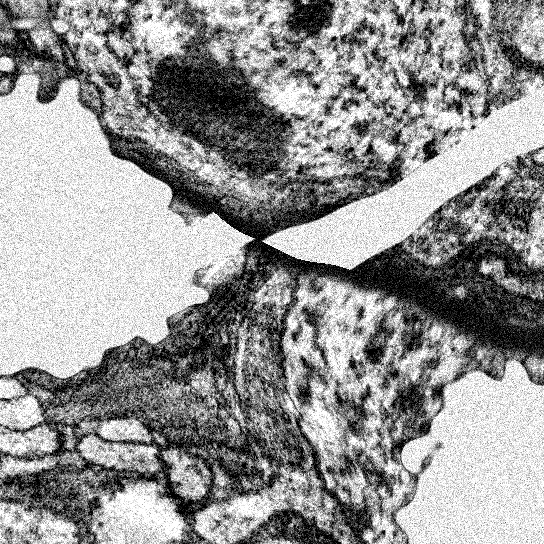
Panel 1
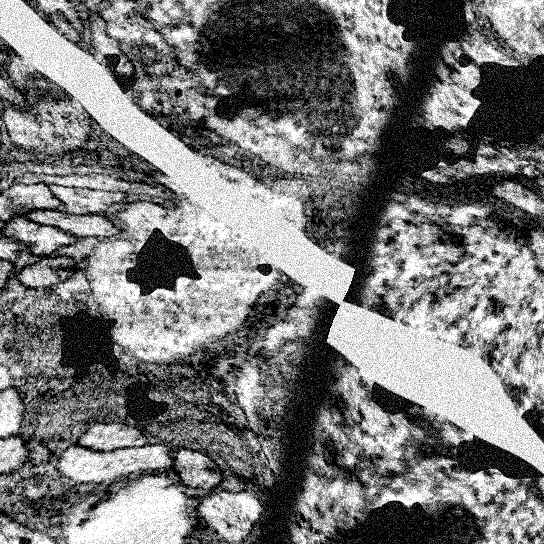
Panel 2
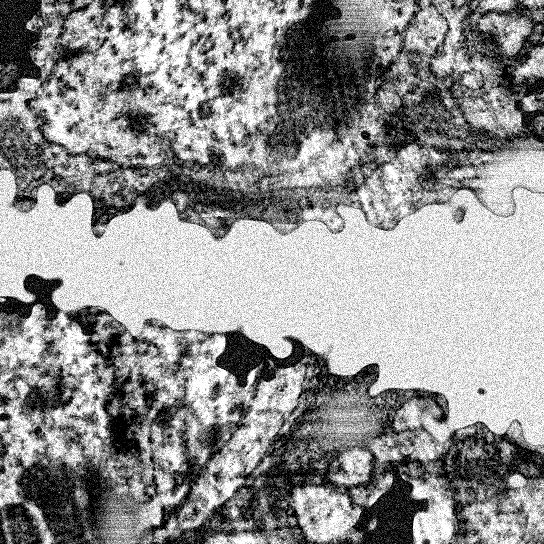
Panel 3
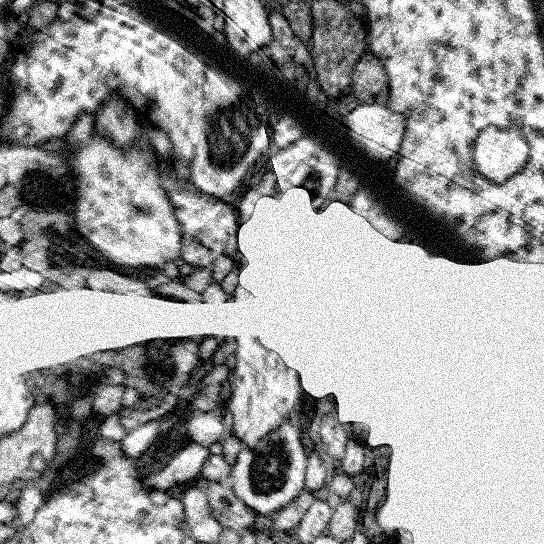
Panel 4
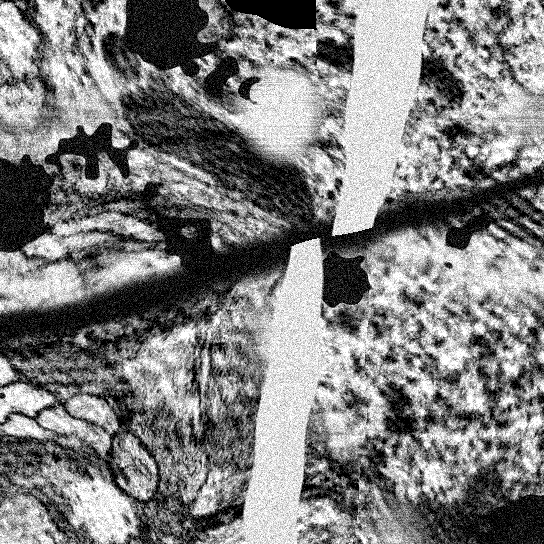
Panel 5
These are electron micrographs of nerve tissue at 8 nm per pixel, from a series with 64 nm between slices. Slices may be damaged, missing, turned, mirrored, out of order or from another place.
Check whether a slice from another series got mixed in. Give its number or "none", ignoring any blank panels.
4

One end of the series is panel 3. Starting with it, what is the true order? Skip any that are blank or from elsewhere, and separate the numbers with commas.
3, 2, 1, 5

